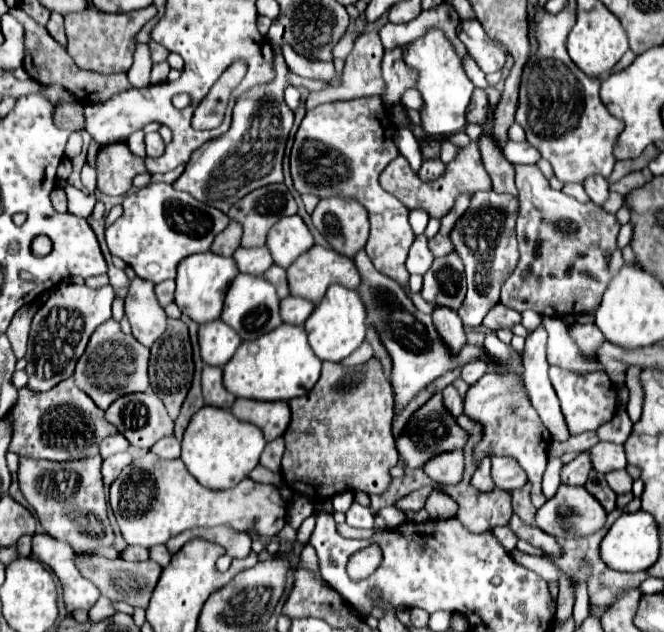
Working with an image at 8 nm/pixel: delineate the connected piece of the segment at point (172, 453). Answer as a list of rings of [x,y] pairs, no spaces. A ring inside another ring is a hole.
[[[170,435],[170,437],[164,437],[158,443],[154,443],[150,451],[154,455],[158,455],[160,459],[176,459],[176,457],[180,457],[180,441],[174,435]]]

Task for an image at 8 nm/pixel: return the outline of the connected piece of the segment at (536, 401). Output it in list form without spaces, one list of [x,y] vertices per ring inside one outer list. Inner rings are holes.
[[[540,325],[526,339],[526,347],[524,347],[524,359],[526,359],[524,369],[526,371],[524,371],[522,379],[524,379],[530,403],[536,409],[536,413],[540,415],[546,429],[552,433],[552,439],[564,441],[570,437],[570,433],[568,433],[564,415],[560,411],[558,397],[548,379],[548,361],[546,361],[544,341],[538,343],[538,339],[544,339],[544,333],[546,333],[546,329]]]

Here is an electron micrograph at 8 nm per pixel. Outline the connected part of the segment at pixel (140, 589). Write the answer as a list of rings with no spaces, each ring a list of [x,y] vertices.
[[[74,555],[74,563],[76,563],[78,571],[82,573],[82,577],[92,581],[104,597],[108,597],[110,601],[124,601],[132,607],[142,607],[142,609],[148,607],[152,591],[154,591],[158,579],[160,579],[160,573],[162,573],[162,567],[154,561],[130,563],[130,561],[122,561],[122,559],[106,559],[100,555],[96,555],[96,557],[94,555],[90,555],[90,557]]]

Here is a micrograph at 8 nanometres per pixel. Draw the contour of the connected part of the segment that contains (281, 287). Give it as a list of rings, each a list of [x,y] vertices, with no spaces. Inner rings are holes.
[[[272,265],[266,273],[264,273],[264,279],[270,281],[274,287],[276,287],[276,293],[280,299],[288,297],[290,295],[290,289],[288,289],[288,281],[286,281],[286,271],[278,265]]]

